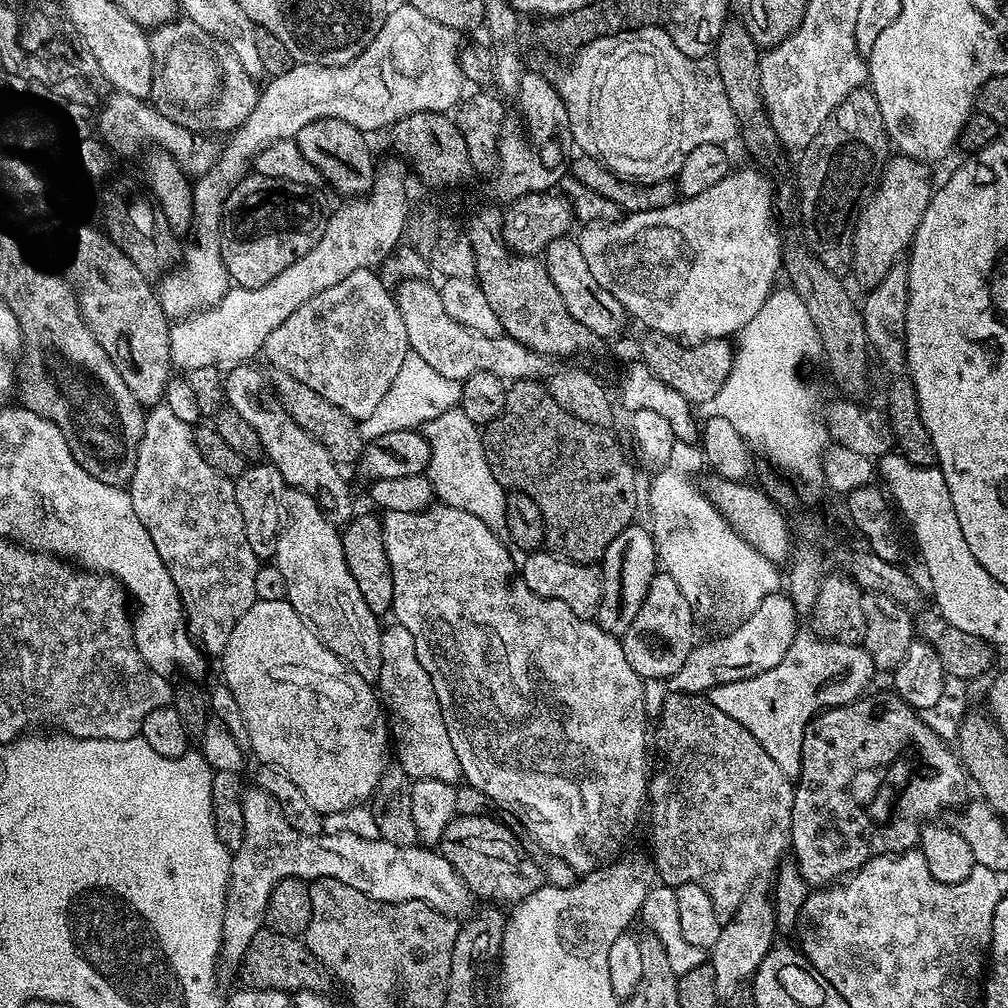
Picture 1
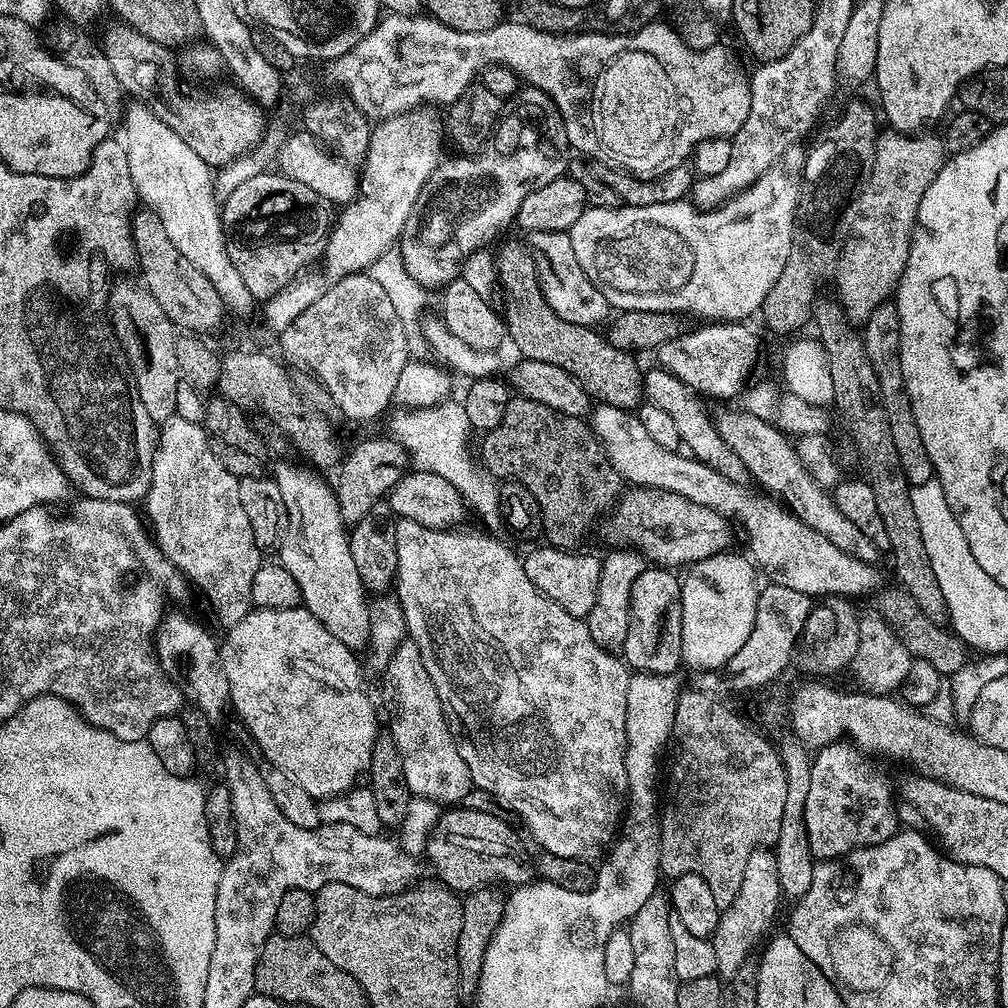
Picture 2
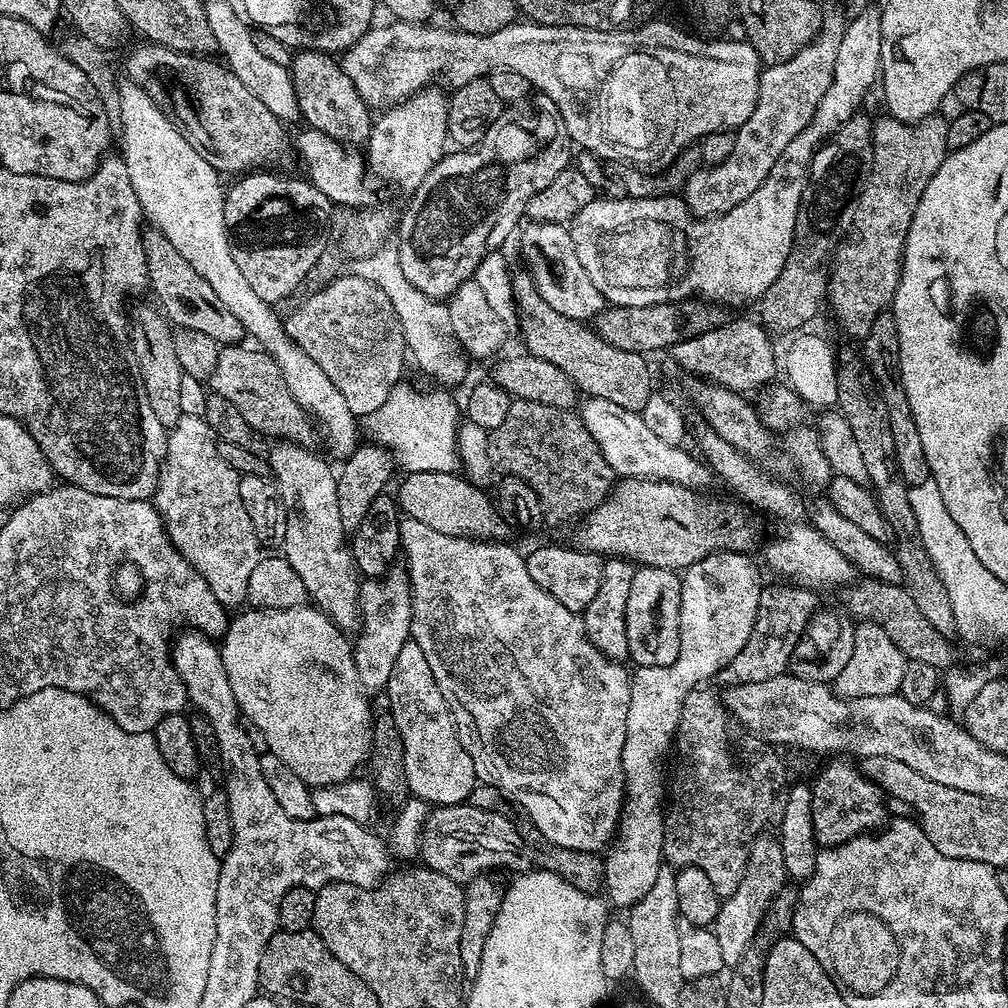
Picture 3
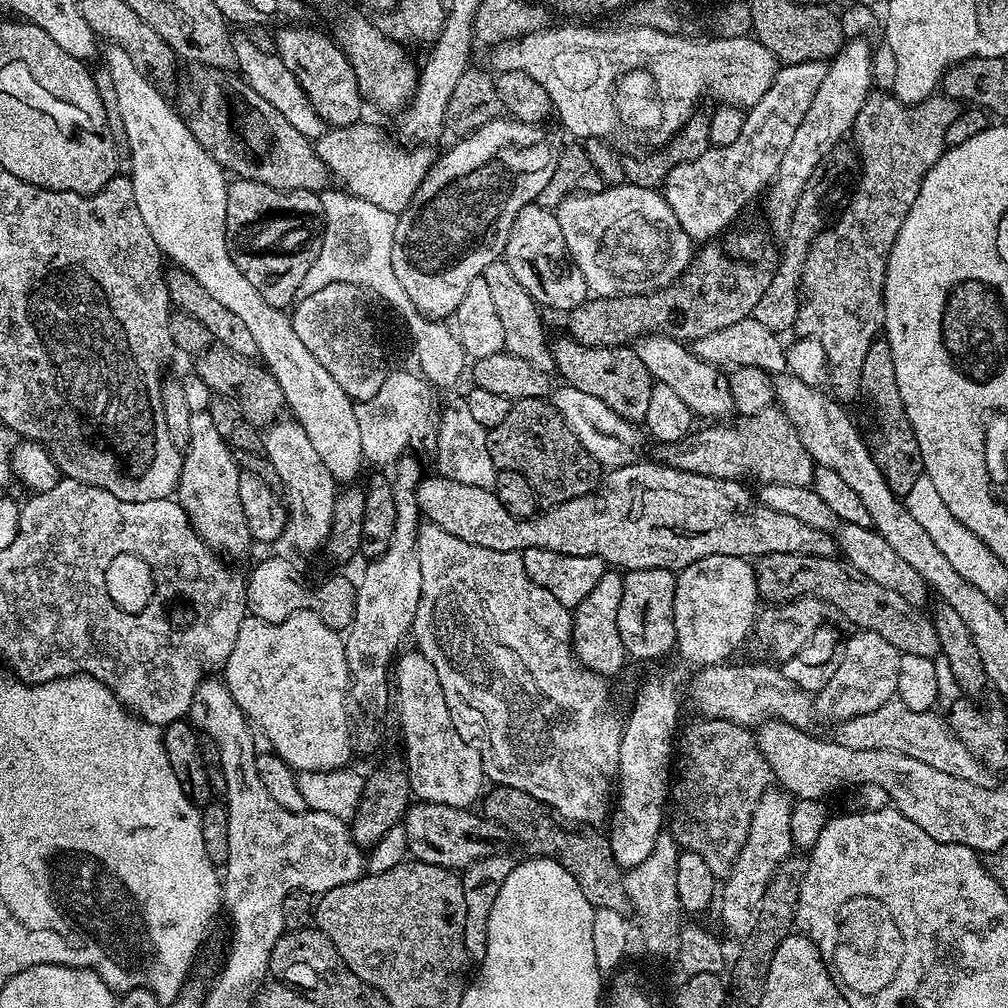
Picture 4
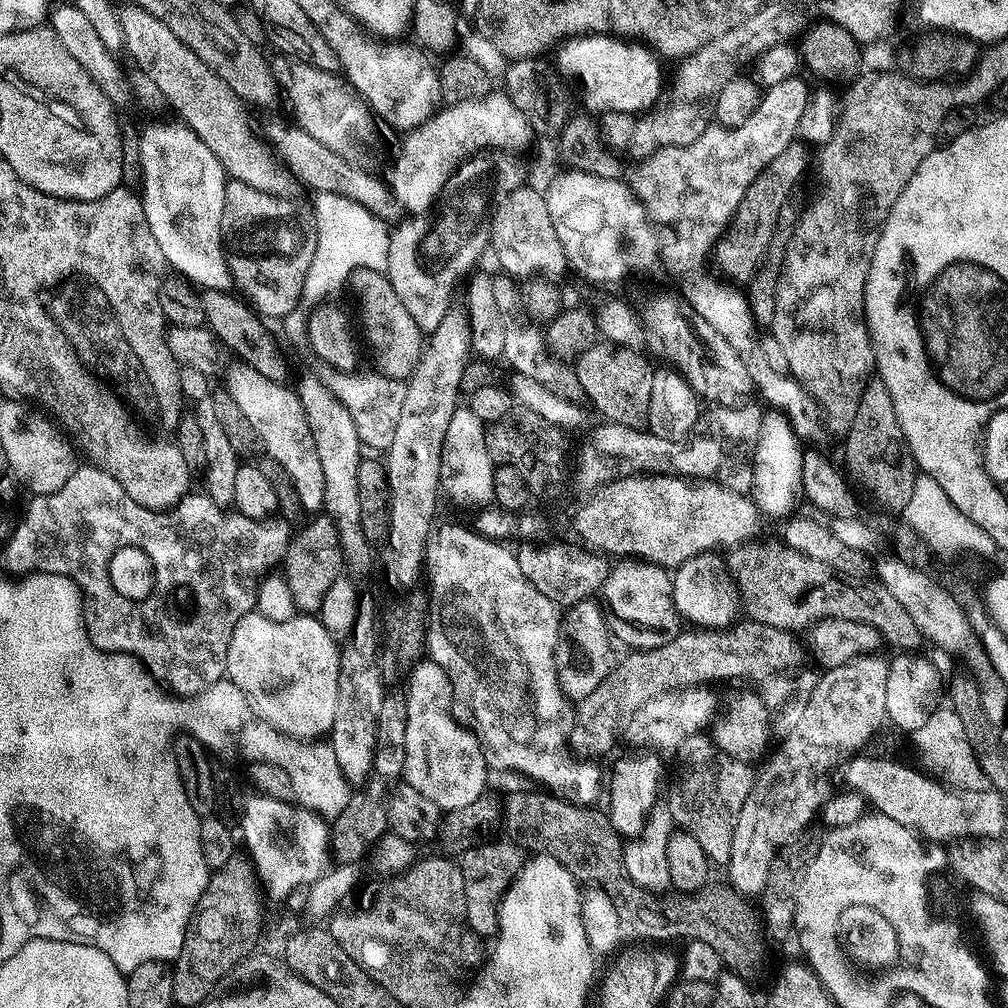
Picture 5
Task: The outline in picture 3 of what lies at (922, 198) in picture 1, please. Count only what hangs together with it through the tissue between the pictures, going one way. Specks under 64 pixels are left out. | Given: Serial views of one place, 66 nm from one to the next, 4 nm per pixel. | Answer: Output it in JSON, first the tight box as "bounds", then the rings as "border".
{"bounds":[826,114,950,338],"border":[[[887,114],[881,116],[881,120],[877,119],[872,125],[872,169],[868,172],[862,187],[855,193],[848,213],[844,239],[836,245],[836,251],[830,257],[830,271],[826,276],[827,303],[832,303],[832,312],[836,315],[841,330],[846,335],[856,338],[864,337],[870,326],[874,326],[874,318],[878,318],[878,314],[891,305],[898,286],[900,266],[904,259],[904,243],[910,230],[910,222],[914,218],[914,210],[918,210],[922,190],[926,190],[930,178],[938,174],[938,166],[942,166],[945,156],[950,151],[946,142],[948,120],[940,117],[940,114],[927,116],[925,120],[917,120],[915,124],[903,124]]]}

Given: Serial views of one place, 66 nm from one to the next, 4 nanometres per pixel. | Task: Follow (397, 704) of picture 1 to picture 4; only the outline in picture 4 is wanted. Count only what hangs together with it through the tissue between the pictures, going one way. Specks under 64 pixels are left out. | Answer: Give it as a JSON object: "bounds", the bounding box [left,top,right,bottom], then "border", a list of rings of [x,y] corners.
{"bounds":[394,650,486,809],"border":[[[419,650],[411,651],[405,651],[394,664],[394,696],[401,708],[400,730],[411,795],[420,802],[471,809],[486,788],[485,757],[460,737],[448,709],[449,697],[438,682],[438,670]]]}

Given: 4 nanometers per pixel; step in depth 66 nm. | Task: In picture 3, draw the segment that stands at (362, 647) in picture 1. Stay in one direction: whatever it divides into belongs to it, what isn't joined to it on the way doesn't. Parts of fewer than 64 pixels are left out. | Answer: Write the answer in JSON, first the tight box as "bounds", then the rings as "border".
{"bounds":[270,442,360,630],"border":[[[280,442],[271,449],[270,463],[276,489],[282,494],[282,502],[288,511],[286,538],[282,545],[282,555],[294,566],[298,578],[308,591],[308,599],[319,608],[337,628],[349,630],[360,623],[360,585],[356,565],[353,561],[346,533],[342,526],[342,518],[338,514],[338,490],[336,489],[337,473],[322,457],[319,451],[303,448],[293,442]]]}

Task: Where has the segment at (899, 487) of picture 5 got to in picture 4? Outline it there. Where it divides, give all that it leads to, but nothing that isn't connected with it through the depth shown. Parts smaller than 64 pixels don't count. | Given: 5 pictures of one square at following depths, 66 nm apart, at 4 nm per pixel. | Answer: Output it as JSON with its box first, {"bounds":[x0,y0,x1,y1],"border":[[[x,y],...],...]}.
{"bounds":[860,338,924,498],"border":[[[877,338],[870,350],[866,350],[860,386],[863,395],[868,395],[876,407],[876,444],[874,442],[871,445],[872,456],[893,494],[904,498],[910,494],[914,482],[918,482],[918,478],[924,475],[924,463],[918,450],[918,438],[914,438],[910,418],[906,418],[906,410],[902,406],[902,394],[898,394],[898,378],[894,378],[894,358],[890,354],[887,340]]]}

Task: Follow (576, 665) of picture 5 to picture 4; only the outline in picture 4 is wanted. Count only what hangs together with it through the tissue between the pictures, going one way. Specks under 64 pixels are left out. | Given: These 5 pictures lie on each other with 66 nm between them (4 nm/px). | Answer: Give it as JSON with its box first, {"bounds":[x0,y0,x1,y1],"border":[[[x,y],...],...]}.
{"bounds":[572,571,626,678],"border":[[[604,571],[598,586],[594,586],[572,612],[572,651],[585,668],[605,678],[612,678],[626,661],[622,634],[618,630],[618,606],[622,602],[623,585],[624,578],[619,571]]]}

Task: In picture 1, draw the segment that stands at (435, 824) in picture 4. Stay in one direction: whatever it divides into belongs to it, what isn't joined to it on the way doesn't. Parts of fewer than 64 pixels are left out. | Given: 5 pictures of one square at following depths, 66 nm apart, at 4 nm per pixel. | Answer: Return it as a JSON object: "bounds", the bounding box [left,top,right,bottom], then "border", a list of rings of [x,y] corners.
{"bounds":[438,815,545,906],"border":[[[491,815],[482,816],[457,816],[446,826],[446,834],[442,834],[438,851],[441,856],[454,866],[456,873],[466,882],[466,886],[472,891],[473,897],[484,899],[484,902],[499,902],[501,905],[515,906],[520,901],[525,900],[530,894],[534,894],[538,889],[545,887],[544,876],[540,873],[531,855],[523,852],[516,845],[516,836],[504,824],[499,824],[496,820],[491,820]]]}

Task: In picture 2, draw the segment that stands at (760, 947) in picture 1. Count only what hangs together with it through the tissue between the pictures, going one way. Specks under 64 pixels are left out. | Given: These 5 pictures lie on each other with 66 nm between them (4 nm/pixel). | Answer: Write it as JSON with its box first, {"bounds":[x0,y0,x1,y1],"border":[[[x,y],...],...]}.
{"bounds":[710,850,782,978],"border":[[[757,850],[752,853],[750,862],[746,862],[746,874],[742,874],[738,898],[734,898],[729,908],[721,911],[716,932],[710,938],[714,946],[716,970],[721,977],[731,978],[742,965],[749,963],[751,956],[748,955],[752,951],[755,953],[769,935],[768,927],[780,908],[780,902],[782,903],[782,895],[773,853],[768,850]]]}

